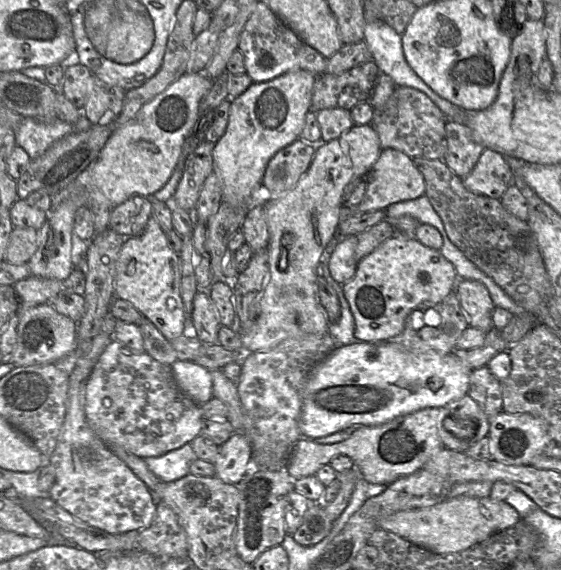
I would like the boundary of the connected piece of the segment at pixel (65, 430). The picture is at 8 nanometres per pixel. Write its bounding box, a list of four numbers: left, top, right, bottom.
[44,312,157,533]

